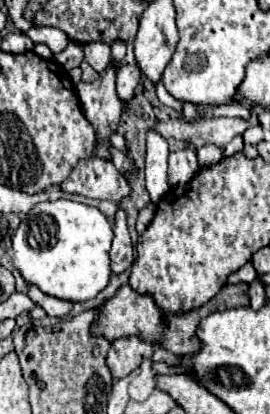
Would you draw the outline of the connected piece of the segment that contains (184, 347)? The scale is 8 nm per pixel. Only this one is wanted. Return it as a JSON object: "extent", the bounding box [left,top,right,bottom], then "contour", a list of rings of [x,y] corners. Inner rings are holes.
{"extent":[92,284,248,356],"contour":[[[226,284],[208,304],[194,308],[190,312],[178,312],[178,314],[168,314],[164,316],[164,312],[158,308],[156,312],[156,302],[150,294],[138,294],[134,292],[130,286],[122,286],[110,300],[106,300],[106,304],[102,306],[100,318],[96,320],[96,324],[92,326],[92,334],[104,334],[104,338],[108,340],[116,340],[116,338],[128,338],[128,336],[138,336],[144,342],[158,342],[162,344],[170,354],[174,356],[186,356],[186,354],[196,354],[200,350],[200,340],[196,338],[196,328],[200,324],[202,318],[206,318],[210,312],[220,312],[226,310],[226,300],[228,300],[228,308],[242,308],[248,306],[248,294],[246,294],[246,286],[236,284],[230,286]]]}

